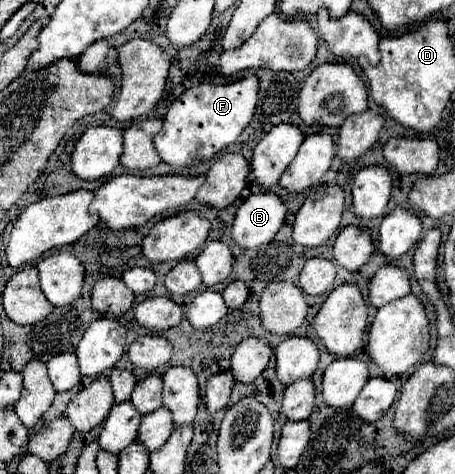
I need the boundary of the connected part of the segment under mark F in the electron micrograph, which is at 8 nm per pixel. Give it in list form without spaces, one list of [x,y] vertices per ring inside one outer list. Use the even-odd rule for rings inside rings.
[[[246,75],[230,85],[202,83],[184,91],[168,109],[160,133],[154,137],[154,147],[162,163],[174,171],[190,169],[200,161],[212,159],[218,151],[230,147],[246,129],[258,101],[258,77]]]

